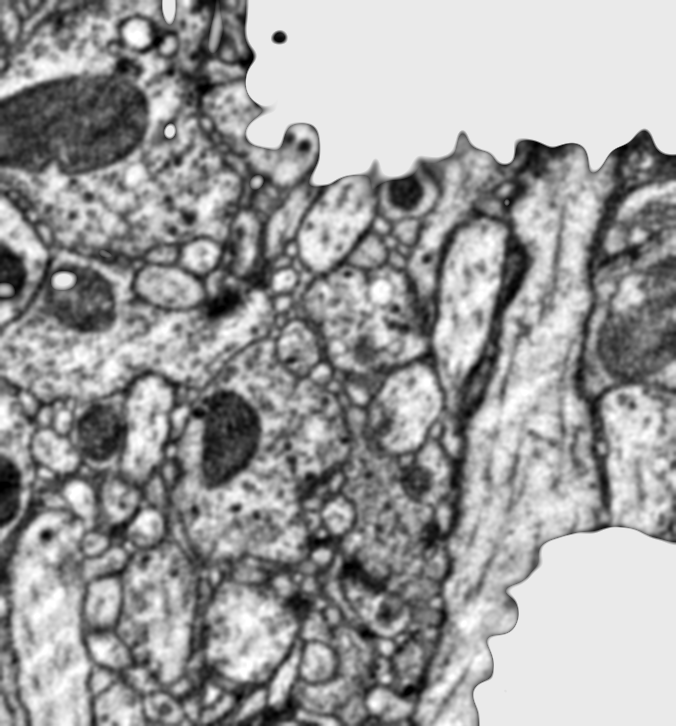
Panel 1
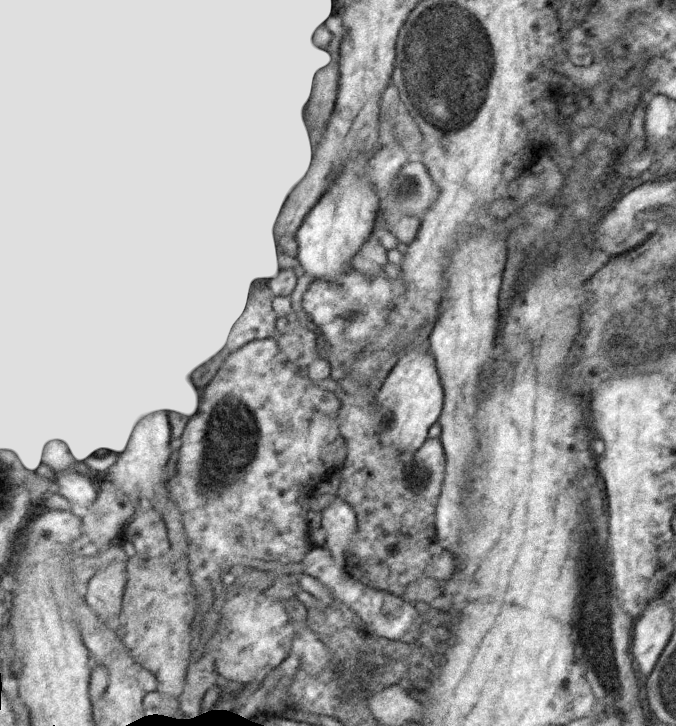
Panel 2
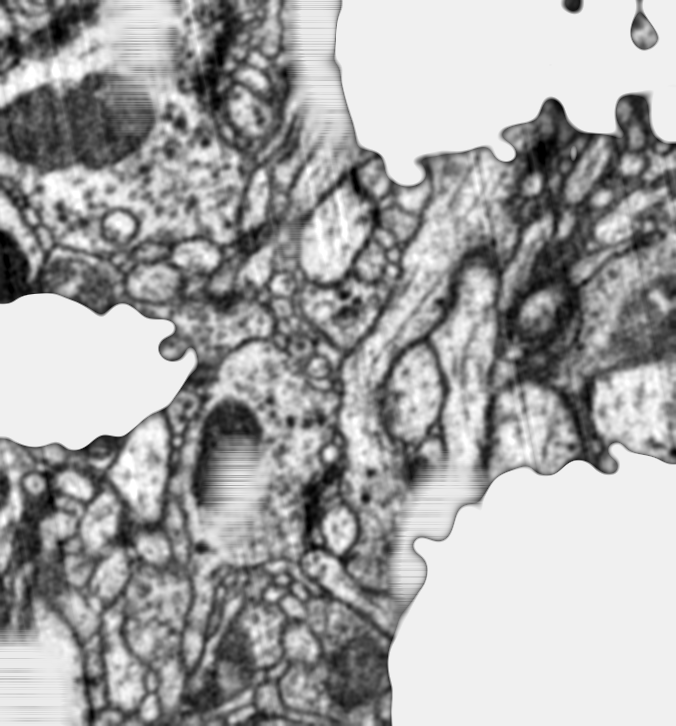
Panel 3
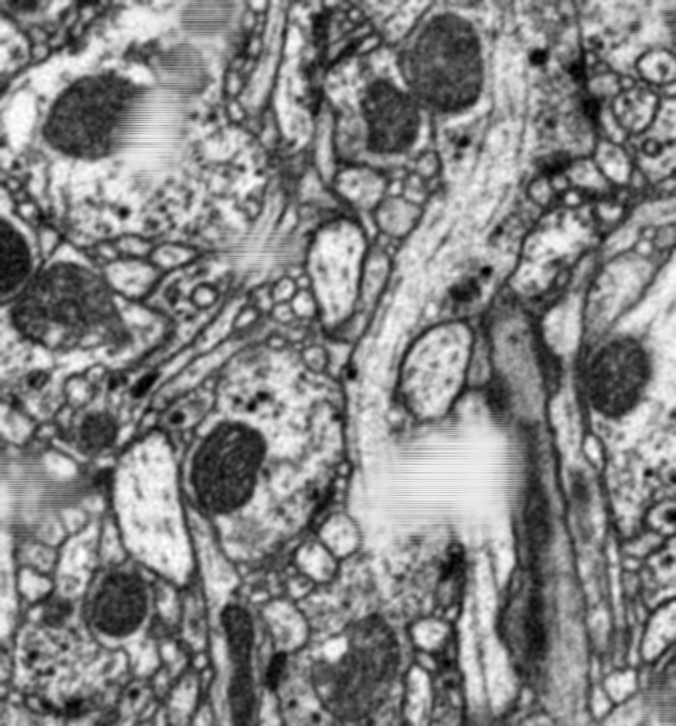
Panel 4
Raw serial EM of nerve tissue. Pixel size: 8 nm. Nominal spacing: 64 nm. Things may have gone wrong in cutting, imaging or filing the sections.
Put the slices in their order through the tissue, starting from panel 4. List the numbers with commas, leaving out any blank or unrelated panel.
4, 3, 2, 1

